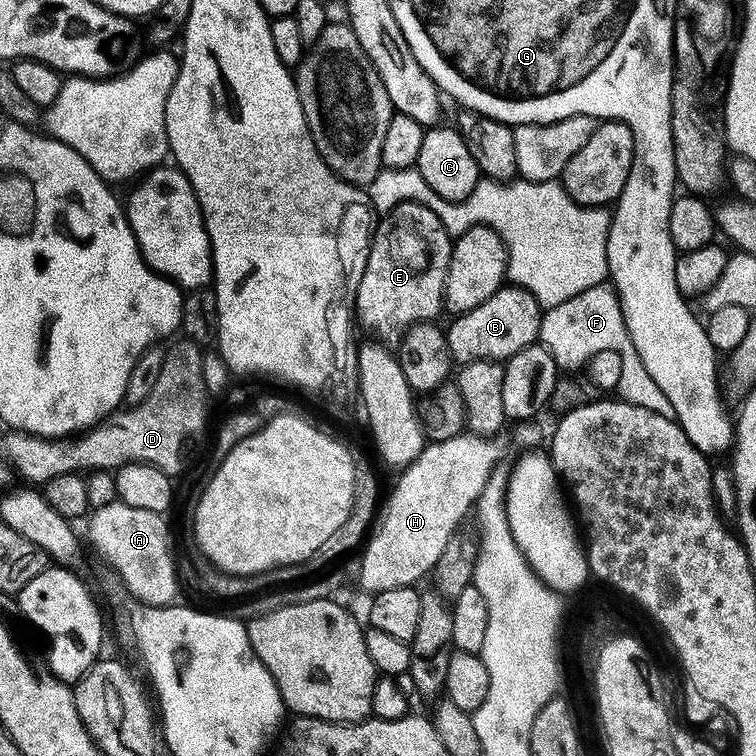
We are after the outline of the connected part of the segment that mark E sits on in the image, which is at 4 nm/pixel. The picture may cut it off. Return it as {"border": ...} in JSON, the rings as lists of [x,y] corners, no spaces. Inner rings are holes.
{"border":[[[413,200],[395,204],[381,220],[384,221],[375,225],[372,243],[368,246],[366,270],[362,270],[362,282],[356,291],[354,316],[359,327],[361,324],[372,335],[369,337],[385,346],[396,346],[411,324],[435,321],[436,315],[442,312],[454,237],[442,226],[442,218],[438,218],[434,210],[415,204]]]}

